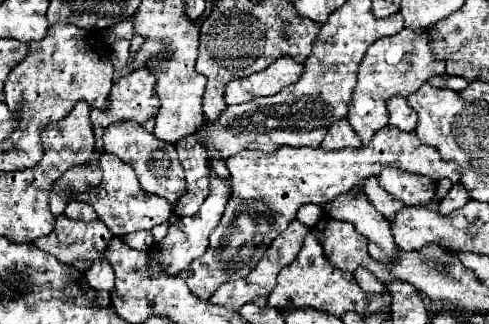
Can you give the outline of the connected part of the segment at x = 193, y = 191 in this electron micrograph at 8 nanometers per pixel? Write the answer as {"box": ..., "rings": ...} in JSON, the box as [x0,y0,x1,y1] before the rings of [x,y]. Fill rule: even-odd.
{"box":[175,135,209,217],"rings":[[[187,135],[175,143],[181,167],[185,171],[185,181],[187,181],[187,191],[175,205],[175,213],[185,217],[185,215],[195,215],[203,201],[209,195],[209,183],[207,183],[207,153],[201,141],[195,135]]]}

